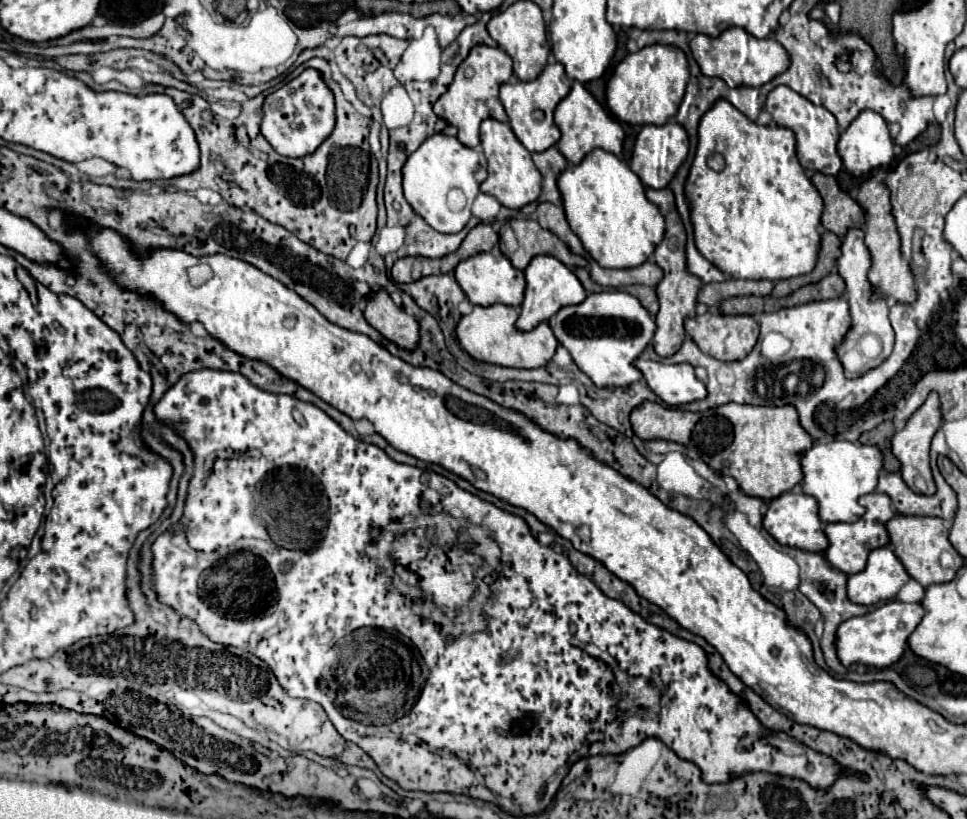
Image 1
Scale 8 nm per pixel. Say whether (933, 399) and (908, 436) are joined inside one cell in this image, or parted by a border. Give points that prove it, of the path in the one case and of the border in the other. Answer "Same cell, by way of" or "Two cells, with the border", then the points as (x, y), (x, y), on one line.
Same cell, by way of (918, 418)

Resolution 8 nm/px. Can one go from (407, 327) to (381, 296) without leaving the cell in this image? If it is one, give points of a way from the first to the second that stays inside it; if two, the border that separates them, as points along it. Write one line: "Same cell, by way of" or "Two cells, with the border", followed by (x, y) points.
Same cell, by way of (400, 331)

